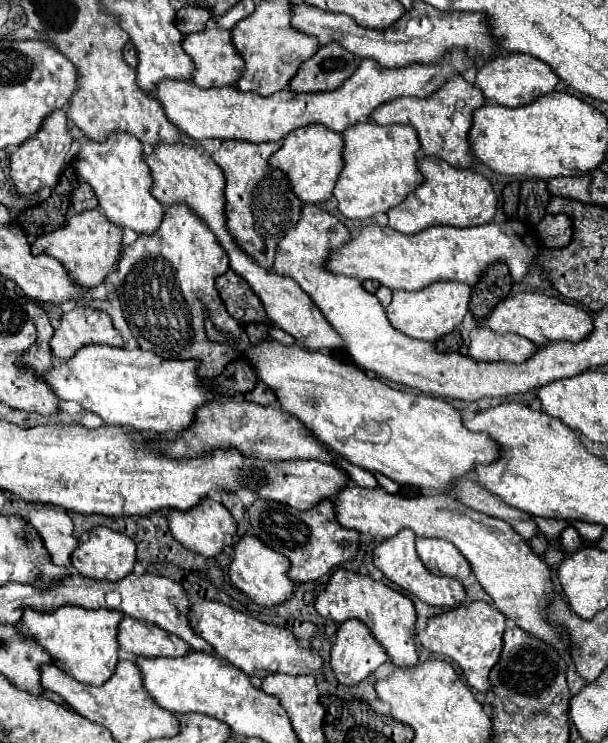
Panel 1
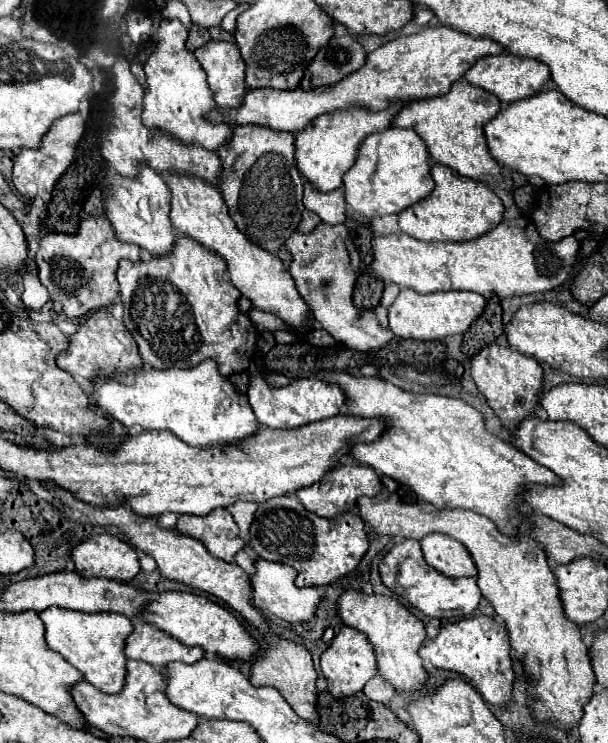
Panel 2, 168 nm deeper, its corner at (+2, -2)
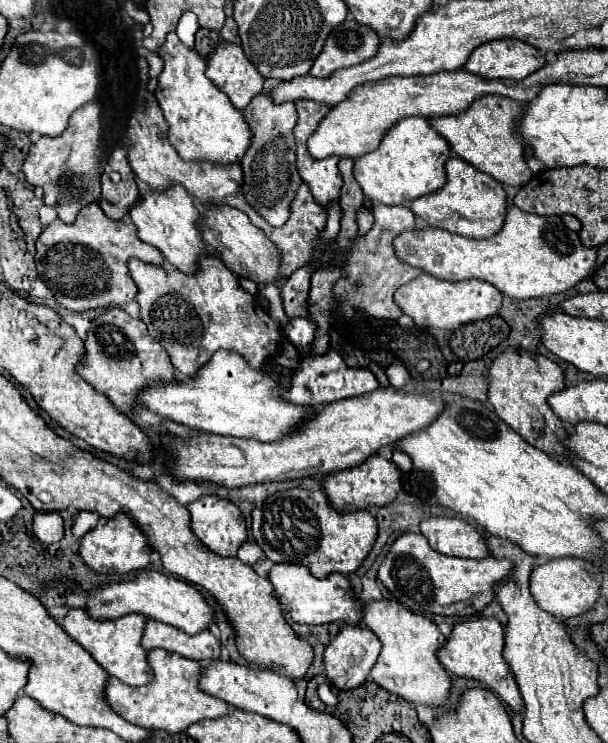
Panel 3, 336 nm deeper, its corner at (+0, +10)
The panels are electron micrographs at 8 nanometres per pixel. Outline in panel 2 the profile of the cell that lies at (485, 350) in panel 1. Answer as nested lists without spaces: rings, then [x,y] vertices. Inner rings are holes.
[[[488,344],[488,348],[482,348],[476,356],[472,356],[470,372],[490,408],[500,416],[504,428],[512,428],[522,418],[532,416],[538,402],[538,390],[542,388],[542,366],[536,362],[536,358],[520,354],[510,346]]]

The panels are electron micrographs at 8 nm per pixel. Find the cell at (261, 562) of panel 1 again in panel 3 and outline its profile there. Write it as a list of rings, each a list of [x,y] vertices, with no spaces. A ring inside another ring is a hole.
[[[274,564],[270,570],[270,582],[276,588],[280,604],[292,614],[292,620],[298,624],[330,624],[330,622],[346,622],[360,624],[364,604],[354,598],[352,584],[344,574],[330,574],[328,578],[314,578],[306,566],[298,564]]]

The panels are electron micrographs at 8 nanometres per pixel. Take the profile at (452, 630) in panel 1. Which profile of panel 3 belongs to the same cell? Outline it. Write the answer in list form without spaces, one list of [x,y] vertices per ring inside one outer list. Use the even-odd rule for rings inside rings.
[[[476,618],[476,620],[464,620],[464,622],[454,626],[452,636],[438,650],[438,658],[450,676],[456,676],[456,678],[462,676],[462,678],[478,680],[488,690],[498,694],[514,712],[522,712],[524,702],[522,702],[518,684],[514,680],[514,674],[502,656],[502,650],[504,650],[504,628],[502,628],[502,624],[496,618]]]

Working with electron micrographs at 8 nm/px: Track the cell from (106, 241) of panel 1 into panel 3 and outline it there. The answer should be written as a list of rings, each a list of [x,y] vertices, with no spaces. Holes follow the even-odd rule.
[[[98,204],[86,206],[74,224],[54,220],[36,240],[36,270],[40,280],[54,292],[54,298],[72,312],[124,306],[136,298],[136,284],[128,272],[128,260],[138,258],[164,266],[158,248],[142,242],[130,220],[110,220]]]

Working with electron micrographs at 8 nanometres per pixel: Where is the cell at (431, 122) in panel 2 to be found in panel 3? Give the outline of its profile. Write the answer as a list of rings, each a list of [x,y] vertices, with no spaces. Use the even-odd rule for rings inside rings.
[[[482,96],[474,100],[474,104],[466,112],[432,118],[430,124],[450,142],[452,152],[458,154],[462,160],[470,162],[502,184],[520,188],[532,178],[532,170],[526,166],[524,158],[524,142],[518,136],[518,120],[522,118],[522,114],[522,106],[510,98]]]

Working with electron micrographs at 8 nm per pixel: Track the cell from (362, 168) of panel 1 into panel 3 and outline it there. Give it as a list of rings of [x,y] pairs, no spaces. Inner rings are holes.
[[[404,118],[400,120],[394,128],[388,130],[388,134],[384,136],[382,144],[374,150],[364,154],[362,158],[356,160],[354,164],[354,178],[358,180],[364,196],[368,196],[370,200],[388,204],[388,206],[396,206],[396,204],[410,204],[412,200],[424,196],[424,194],[432,194],[436,190],[440,190],[446,184],[446,160],[452,156],[450,144],[430,126],[428,118]]]

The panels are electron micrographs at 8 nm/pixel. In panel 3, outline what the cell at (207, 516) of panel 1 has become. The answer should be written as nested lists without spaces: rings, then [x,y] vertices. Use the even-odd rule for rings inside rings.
[[[209,495],[201,496],[198,500],[188,504],[188,510],[192,516],[190,528],[208,550],[220,556],[236,556],[238,548],[246,542],[246,522],[236,504],[216,495]]]

